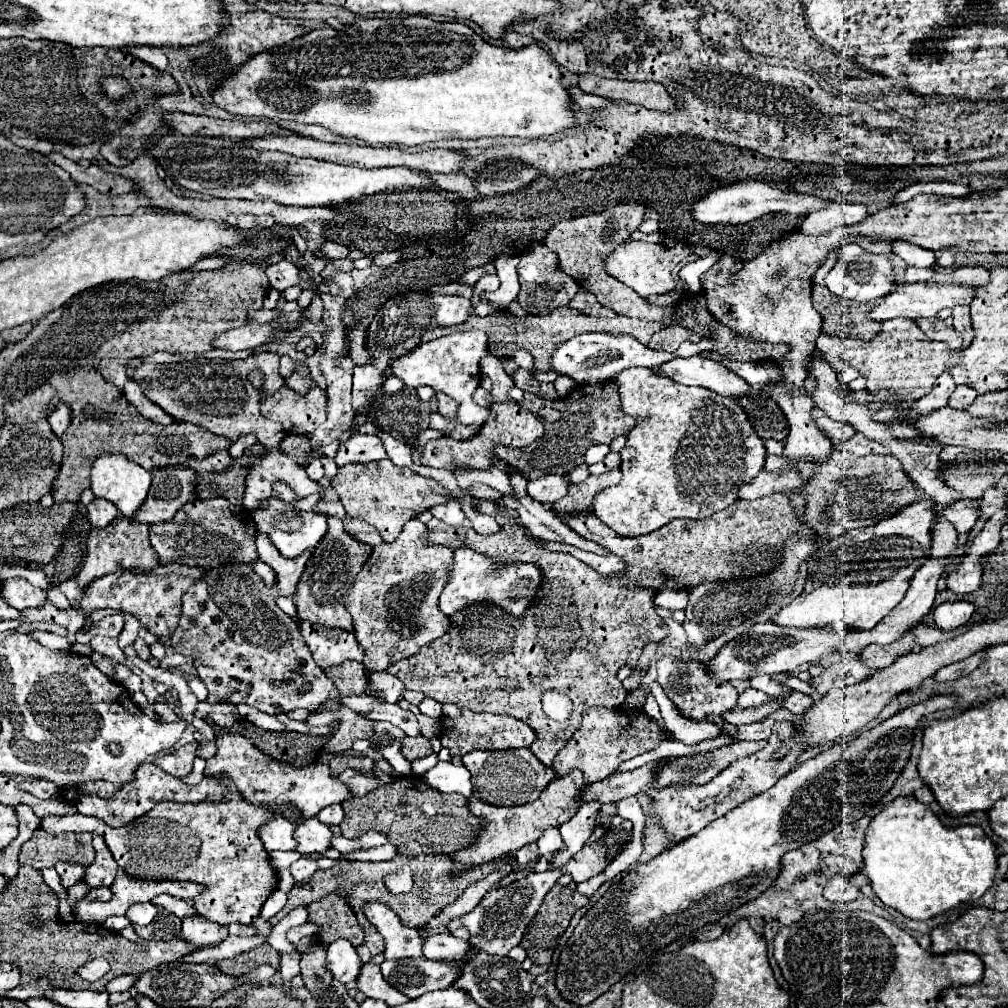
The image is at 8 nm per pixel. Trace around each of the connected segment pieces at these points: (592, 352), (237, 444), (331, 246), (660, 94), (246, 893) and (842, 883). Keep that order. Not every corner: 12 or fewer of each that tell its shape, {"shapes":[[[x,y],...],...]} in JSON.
{"shapes":[[[580,333],[552,355],[552,369],[576,383],[610,381],[712,351],[708,339],[674,353],[628,335]],[[252,435],[236,439],[228,451],[232,457],[242,457],[256,443]],[[328,241],[324,255],[335,260],[348,258],[348,247]],[[582,75],[578,87],[612,101],[656,111],[678,101],[654,81]],[[240,797],[158,803],[112,829],[44,817],[96,831],[132,877],[202,883],[220,925],[254,923],[278,887],[260,841],[276,813]],[[836,875],[828,881],[824,897],[850,903],[860,889],[850,879]]]}

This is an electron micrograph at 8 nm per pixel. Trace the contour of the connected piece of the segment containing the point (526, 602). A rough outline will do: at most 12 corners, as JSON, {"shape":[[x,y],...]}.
{"shape":[[462,545],[440,595],[446,615],[496,605],[524,617],[544,573]]}

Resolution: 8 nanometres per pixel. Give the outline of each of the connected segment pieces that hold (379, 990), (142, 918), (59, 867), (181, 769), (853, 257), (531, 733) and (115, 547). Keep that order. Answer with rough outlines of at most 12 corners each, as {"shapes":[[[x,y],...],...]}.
{"shapes":[[[384,955],[372,957],[358,977],[358,989],[388,1007],[410,999],[380,973]],[[152,901],[130,905],[126,917],[132,923],[148,925],[164,907]],[[56,863],[66,889],[84,877],[84,863]],[[196,743],[156,759],[168,775],[184,779],[192,771]],[[856,243],[826,275],[838,297],[868,303],[894,291],[892,265]],[[508,715],[442,717],[452,757],[530,747],[536,731]],[[118,515],[92,529],[78,589],[158,563],[148,525]]]}

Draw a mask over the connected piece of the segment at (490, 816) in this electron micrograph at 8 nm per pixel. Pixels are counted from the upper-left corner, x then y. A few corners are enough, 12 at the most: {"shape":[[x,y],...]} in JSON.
{"shape":[[578,769],[528,805],[470,799],[480,837],[450,857],[478,865],[538,841],[578,809]]}

